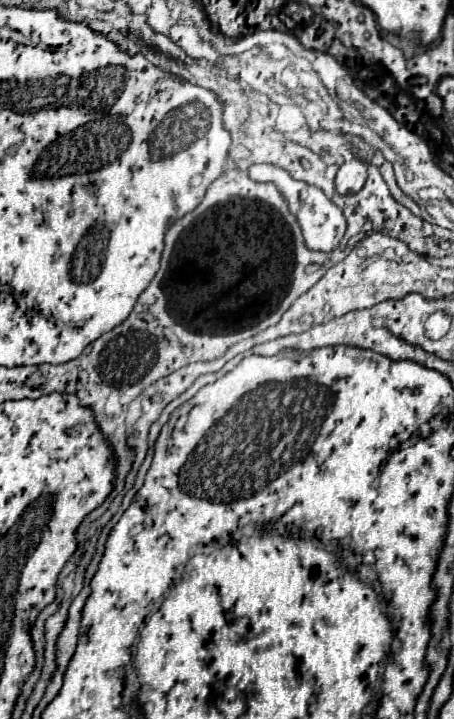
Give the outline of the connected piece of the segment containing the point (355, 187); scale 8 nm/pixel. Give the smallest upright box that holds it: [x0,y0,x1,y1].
[336,159,366,195]

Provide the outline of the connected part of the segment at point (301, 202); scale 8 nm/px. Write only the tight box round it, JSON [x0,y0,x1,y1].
[250,163,346,253]

